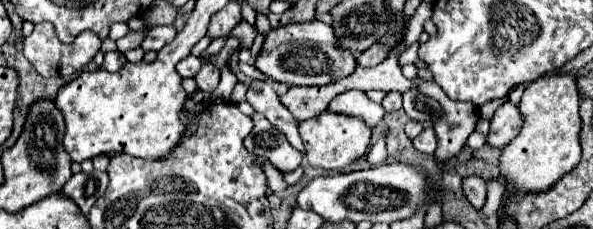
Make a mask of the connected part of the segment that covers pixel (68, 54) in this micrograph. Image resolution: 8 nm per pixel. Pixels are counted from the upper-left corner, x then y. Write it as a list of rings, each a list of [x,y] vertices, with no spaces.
[[[44,21],[40,25],[34,27],[32,35],[24,37],[24,55],[26,59],[36,67],[36,71],[42,77],[54,77],[54,75],[62,75],[62,77],[70,77],[72,73],[80,71],[84,65],[88,65],[92,61],[92,57],[100,51],[100,39],[98,35],[94,35],[94,31],[82,31],[70,45],[60,43],[56,29],[52,23]]]

